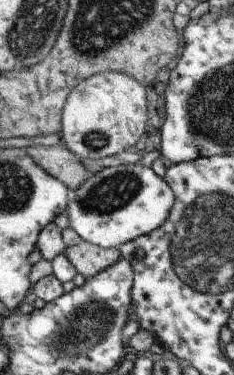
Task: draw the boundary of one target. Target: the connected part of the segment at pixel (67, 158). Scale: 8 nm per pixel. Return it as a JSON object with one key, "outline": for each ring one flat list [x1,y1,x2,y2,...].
{"outline":[[28,146,26,152,49,176,56,177,68,189,78,188,90,173,84,161,62,146]]}

